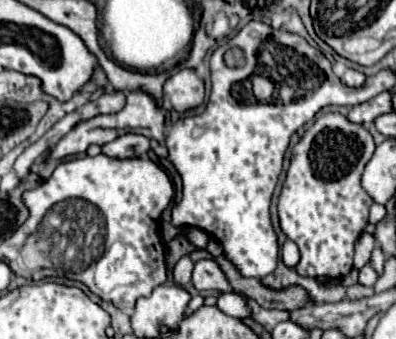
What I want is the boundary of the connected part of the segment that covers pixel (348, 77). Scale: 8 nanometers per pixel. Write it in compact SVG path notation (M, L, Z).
M348 68L348 70L342 74L342 82L344 82L346 86L360 86L364 80L366 80L366 76L364 76L362 72L358 72L358 70L352 70L352 68Z

